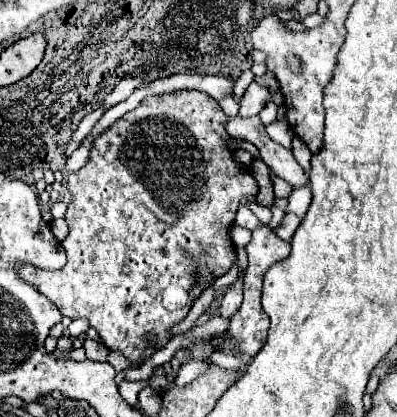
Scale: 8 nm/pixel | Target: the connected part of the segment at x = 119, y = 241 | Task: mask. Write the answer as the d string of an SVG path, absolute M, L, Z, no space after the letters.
M180 90L172 94L162 94L162 96L150 96L142 100L142 104L124 114L120 120L116 120L108 130L104 130L98 138L94 138L92 148L90 148L90 160L84 168L78 172L70 174L68 178L68 190L74 194L72 202L68 204L68 212L64 220L68 222L68 236L64 238L64 250L68 254L68 262L62 270L50 272L50 270L40 270L34 266L22 266L20 276L30 282L34 288L38 288L48 300L52 300L62 316L68 318L86 318L94 330L98 330L102 342L110 350L120 350L130 362L138 362L138 356L150 356L154 348L160 348L168 342L168 328L180 322L188 310L192 308L194 300L200 296L200 286L196 284L196 268L200 264L206 264L214 276L224 276L234 260L234 244L228 236L228 228L234 224L236 210L240 206L240 200L246 196L256 196L258 194L258 182L256 178L234 160L234 152L228 148L228 132L226 132L226 120L228 116L222 112L220 104L212 100L208 94L198 92L198 90Z

